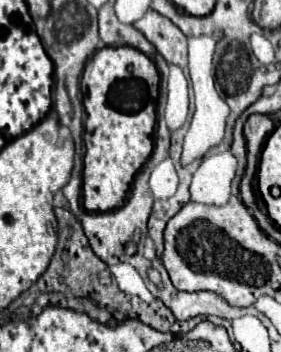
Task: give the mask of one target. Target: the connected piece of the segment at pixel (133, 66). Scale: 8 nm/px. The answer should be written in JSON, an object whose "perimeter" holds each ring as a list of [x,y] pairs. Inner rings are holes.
{"perimeter":[[[132,46],[98,50],[86,64],[82,76],[86,130],[84,130],[84,208],[88,212],[108,212],[124,204],[134,176],[142,170],[154,148],[156,86],[160,74],[154,62]]]}

